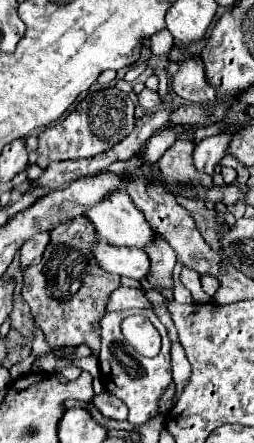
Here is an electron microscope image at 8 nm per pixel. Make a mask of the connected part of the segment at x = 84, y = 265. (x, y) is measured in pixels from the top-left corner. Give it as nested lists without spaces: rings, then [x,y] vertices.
[[[72,219],[72,223],[60,223],[56,231],[50,233],[50,243],[44,251],[44,257],[40,263],[34,263],[32,267],[24,269],[24,287],[22,297],[30,305],[32,315],[36,317],[36,325],[42,329],[46,341],[50,347],[77,347],[86,344],[92,351],[92,355],[98,357],[101,346],[100,317],[106,315],[106,303],[114,289],[120,287],[120,277],[106,273],[100,269],[92,255],[92,243],[96,241],[96,231],[92,231],[92,223],[84,219]]]

